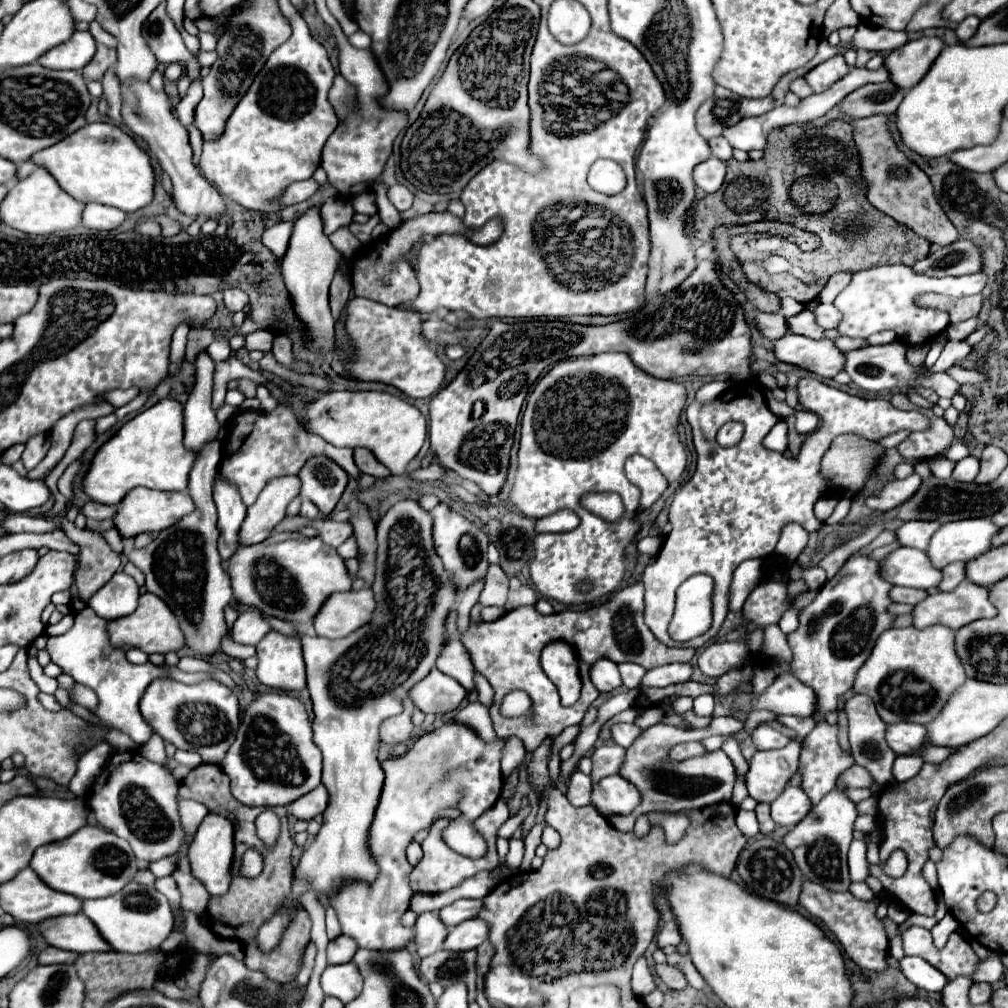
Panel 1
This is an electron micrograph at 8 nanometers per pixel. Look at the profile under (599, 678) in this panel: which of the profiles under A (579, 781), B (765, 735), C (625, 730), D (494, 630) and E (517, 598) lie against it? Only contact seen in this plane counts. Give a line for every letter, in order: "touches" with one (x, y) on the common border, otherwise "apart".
A: apart
B: apart
C: apart
D: touches (605, 658)
E: apart

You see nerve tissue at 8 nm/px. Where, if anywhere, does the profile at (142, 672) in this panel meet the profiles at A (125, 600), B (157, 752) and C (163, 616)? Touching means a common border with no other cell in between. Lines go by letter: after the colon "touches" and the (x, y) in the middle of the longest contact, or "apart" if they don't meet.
A: touches (95, 613)
B: touches (147, 739)
C: touches (109, 639)

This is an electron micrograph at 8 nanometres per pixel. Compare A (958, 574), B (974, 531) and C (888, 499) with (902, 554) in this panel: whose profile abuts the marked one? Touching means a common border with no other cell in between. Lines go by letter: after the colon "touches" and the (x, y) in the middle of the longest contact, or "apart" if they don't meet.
A: touches (941, 578)
B: touches (931, 562)
C: apart

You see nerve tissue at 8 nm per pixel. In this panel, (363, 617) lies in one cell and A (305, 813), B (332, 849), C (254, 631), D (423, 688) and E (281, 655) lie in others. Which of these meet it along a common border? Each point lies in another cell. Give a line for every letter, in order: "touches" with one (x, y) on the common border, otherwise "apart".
A: apart
B: touches (361, 625)
C: apart
D: apart
E: apart

